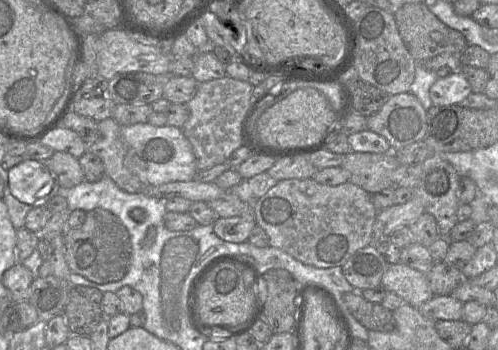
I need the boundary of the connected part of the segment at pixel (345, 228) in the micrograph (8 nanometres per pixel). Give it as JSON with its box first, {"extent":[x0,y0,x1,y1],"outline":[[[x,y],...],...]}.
{"extent":[250,178,379,268],"outline":[[[313,178],[280,180],[250,207],[256,224],[268,236],[269,246],[276,247],[296,260],[316,268],[341,267],[358,250],[375,243],[375,223],[379,209],[373,202],[372,194],[350,181],[328,186]]]}

